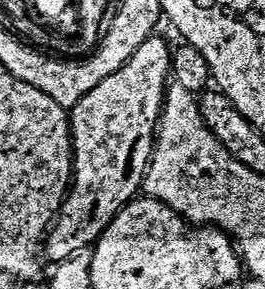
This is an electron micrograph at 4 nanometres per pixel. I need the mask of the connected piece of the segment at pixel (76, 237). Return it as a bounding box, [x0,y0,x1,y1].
[42,33,170,264]

